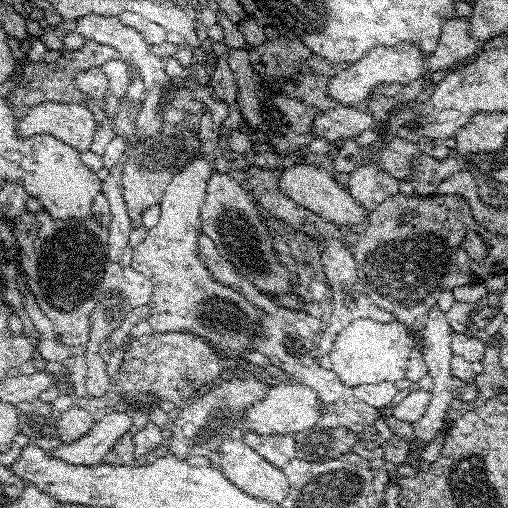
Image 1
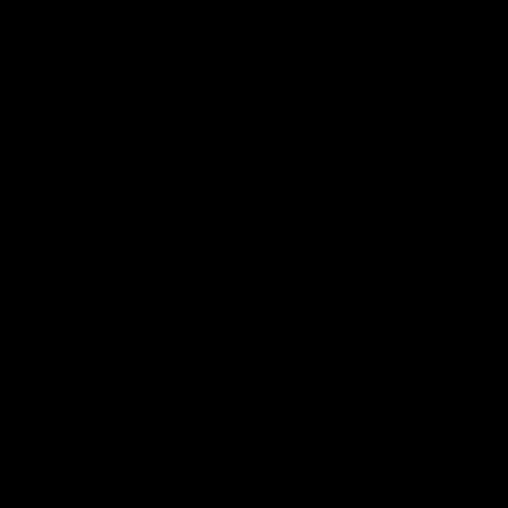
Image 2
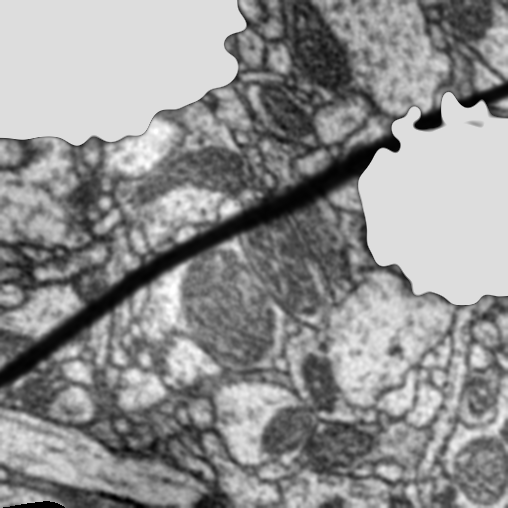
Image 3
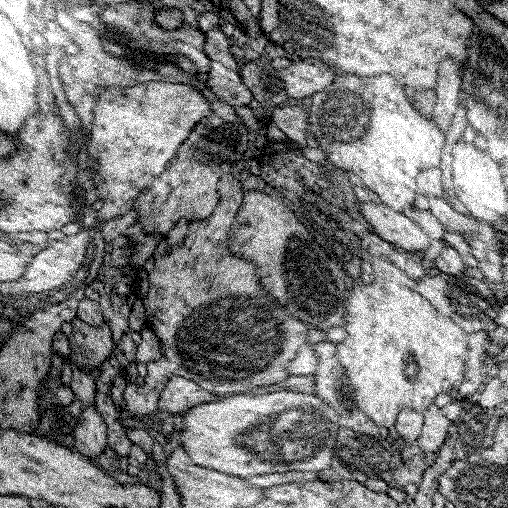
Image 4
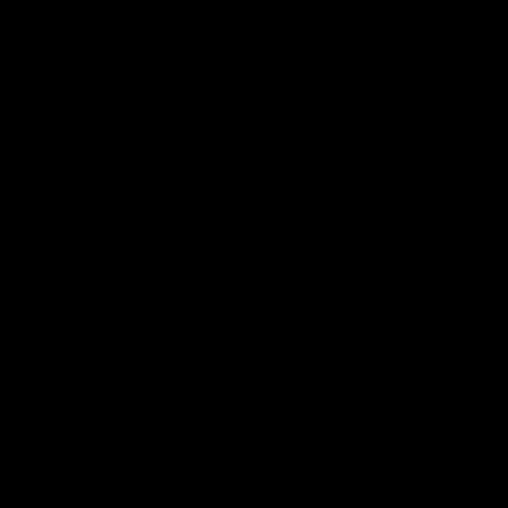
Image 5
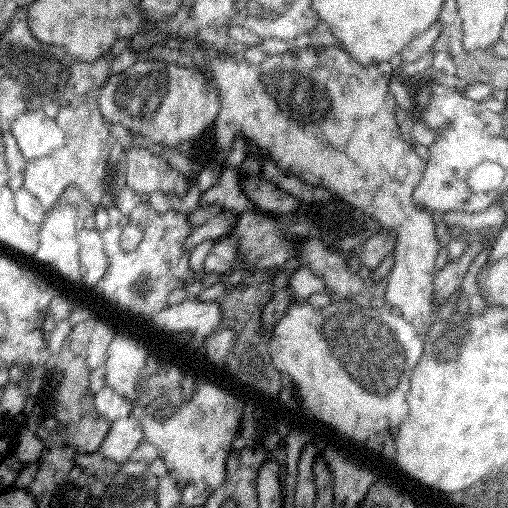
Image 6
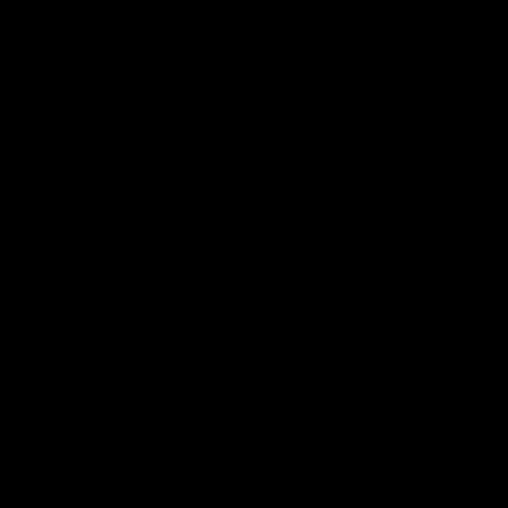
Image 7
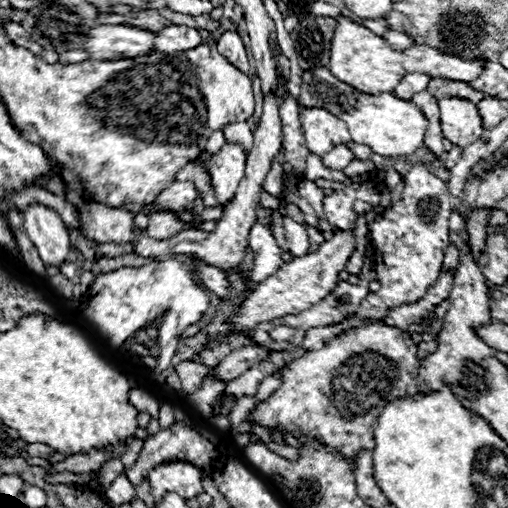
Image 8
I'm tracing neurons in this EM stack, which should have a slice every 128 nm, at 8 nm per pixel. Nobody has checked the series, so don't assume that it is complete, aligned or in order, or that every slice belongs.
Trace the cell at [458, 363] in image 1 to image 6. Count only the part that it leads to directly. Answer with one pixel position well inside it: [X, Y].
[167, 495]

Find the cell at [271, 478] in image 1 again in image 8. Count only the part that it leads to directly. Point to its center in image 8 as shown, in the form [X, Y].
[358, 57]

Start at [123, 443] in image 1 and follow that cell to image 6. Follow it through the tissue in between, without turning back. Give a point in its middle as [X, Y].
[15, 160]

